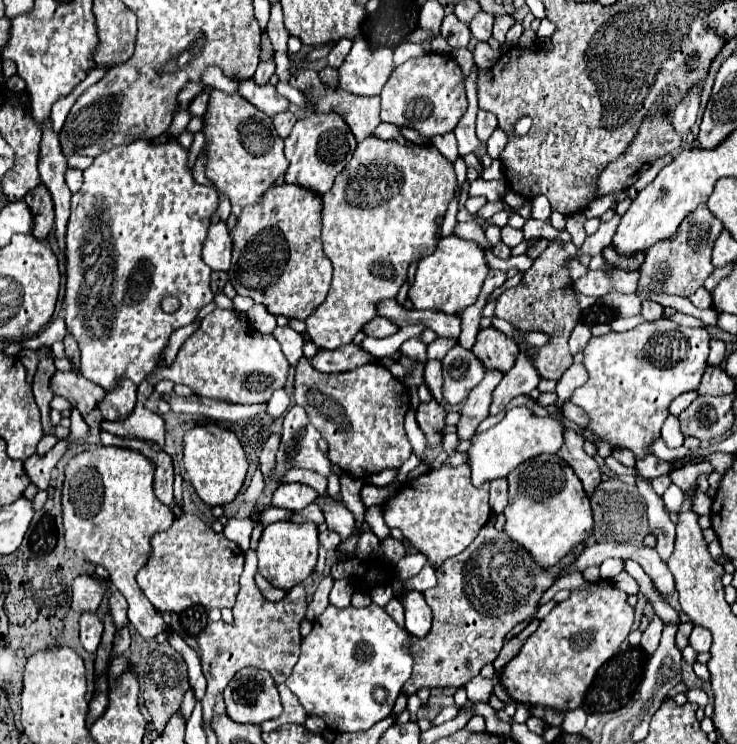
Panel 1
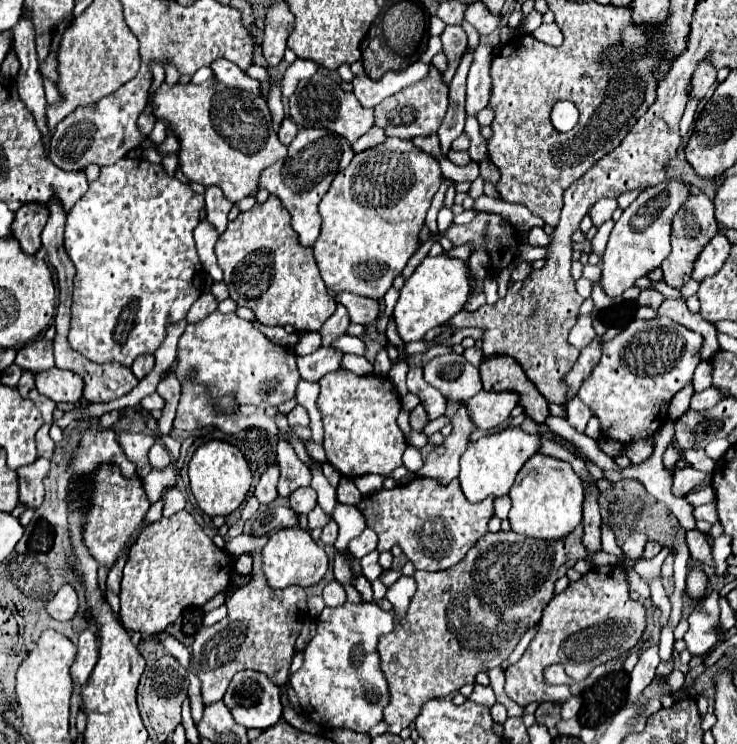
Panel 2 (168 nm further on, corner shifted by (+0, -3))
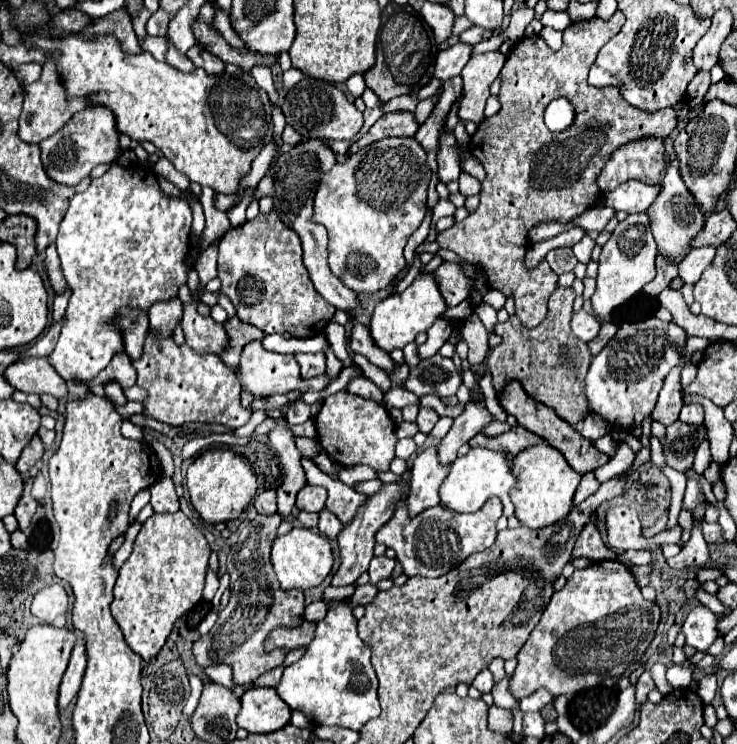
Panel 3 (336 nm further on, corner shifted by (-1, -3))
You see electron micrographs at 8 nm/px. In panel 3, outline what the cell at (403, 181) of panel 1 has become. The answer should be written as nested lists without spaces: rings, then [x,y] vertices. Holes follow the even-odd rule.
[[[388,137],[384,141],[376,141],[356,151],[346,163],[338,163],[332,173],[322,177],[320,189],[314,197],[314,221],[328,229],[328,265],[344,285],[356,293],[376,293],[386,289],[402,271],[406,265],[402,255],[406,241],[426,217],[430,179],[432,173],[426,163],[426,151],[414,137]]]

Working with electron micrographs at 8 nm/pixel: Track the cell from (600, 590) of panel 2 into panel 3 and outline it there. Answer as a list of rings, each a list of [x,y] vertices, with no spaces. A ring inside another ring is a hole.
[[[598,561],[582,571],[574,571],[568,583],[552,595],[550,605],[546,605],[540,617],[540,623],[534,627],[528,641],[520,649],[516,657],[518,665],[516,671],[510,675],[508,691],[512,693],[512,697],[520,701],[538,689],[546,689],[550,693],[576,693],[594,687],[594,679],[596,683],[600,683],[606,677],[620,677],[630,663],[642,659],[646,647],[654,639],[658,621],[660,621],[658,605],[642,597],[634,575],[624,563]]]

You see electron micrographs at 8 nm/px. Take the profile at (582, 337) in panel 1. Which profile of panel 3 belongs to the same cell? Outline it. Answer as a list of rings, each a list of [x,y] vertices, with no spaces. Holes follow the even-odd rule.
[[[578,311],[578,313],[574,313],[574,317],[572,317],[572,333],[580,339],[580,341],[592,341],[596,335],[598,335],[598,331],[600,331],[600,323],[592,317],[592,315],[588,315],[586,311]]]

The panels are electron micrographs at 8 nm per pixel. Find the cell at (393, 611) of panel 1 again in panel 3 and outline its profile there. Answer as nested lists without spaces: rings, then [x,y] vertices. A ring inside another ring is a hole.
[[[366,583],[366,585],[356,587],[356,591],[354,591],[350,603],[352,603],[352,605],[368,605],[370,601],[374,601],[376,595],[378,595],[378,589],[376,589],[374,585]]]

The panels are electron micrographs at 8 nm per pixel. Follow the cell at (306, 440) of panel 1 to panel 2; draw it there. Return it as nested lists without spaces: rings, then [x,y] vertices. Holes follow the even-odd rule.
[[[297,405],[289,415],[287,415],[287,419],[289,419],[289,423],[291,425],[309,425],[309,415],[307,415],[307,411],[305,411],[305,407],[301,407],[301,405]]]

